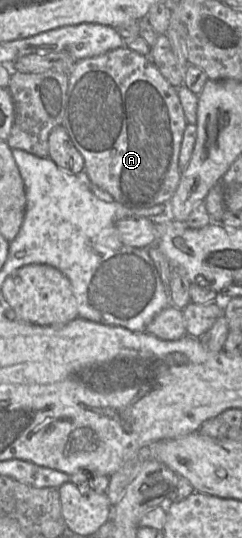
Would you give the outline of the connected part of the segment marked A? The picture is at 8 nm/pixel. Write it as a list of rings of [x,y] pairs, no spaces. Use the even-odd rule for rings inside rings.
[[[125,46],[81,59],[69,72],[67,107],[62,126],[83,156],[86,178],[127,208],[169,205],[181,178],[179,155],[187,124],[178,89],[163,77],[149,57]]]

